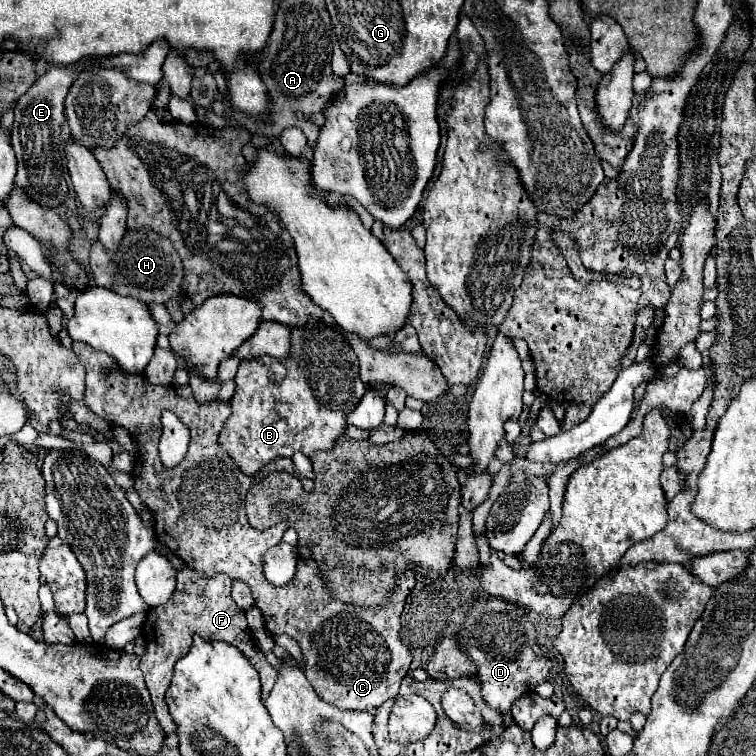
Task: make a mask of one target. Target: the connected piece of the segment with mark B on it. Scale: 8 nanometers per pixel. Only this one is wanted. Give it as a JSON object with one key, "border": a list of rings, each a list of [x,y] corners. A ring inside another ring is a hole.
{"border":[[[310,317],[304,327],[290,325],[290,333],[292,343],[290,355],[286,359],[274,361],[272,357],[258,357],[242,361],[234,379],[236,393],[230,399],[232,415],[220,431],[218,443],[248,475],[256,475],[258,469],[276,457],[292,457],[294,451],[310,455],[318,449],[330,449],[334,439],[338,439],[346,427],[346,413],[358,405],[366,391],[358,377],[358,361],[354,361],[354,353],[350,353],[350,345],[346,345],[344,333],[340,329],[320,323],[318,317]],[[274,363],[282,363],[286,373],[272,373]]]}

